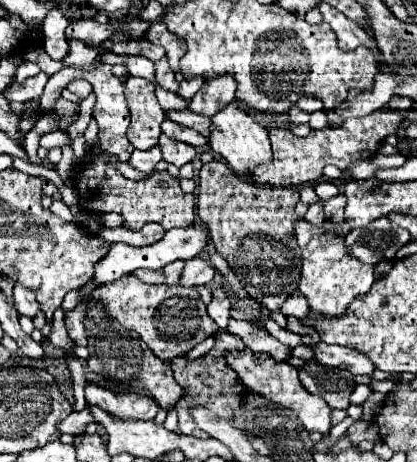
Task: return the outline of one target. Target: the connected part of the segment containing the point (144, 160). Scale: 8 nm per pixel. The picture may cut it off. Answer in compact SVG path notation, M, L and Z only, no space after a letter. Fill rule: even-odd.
M151 147L151 149L147 149L147 151L137 151L137 149L135 149L133 155L131 155L131 159L129 159L129 165L149 175L149 173L153 173L153 167L155 167L159 161L161 161L161 151L159 151L159 147Z

